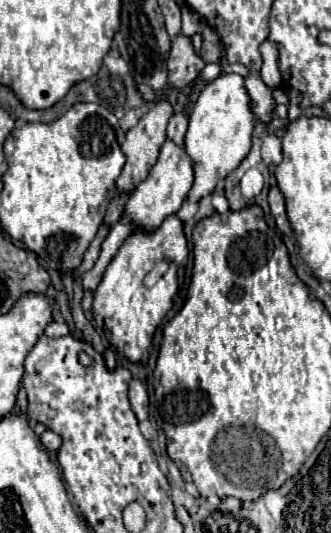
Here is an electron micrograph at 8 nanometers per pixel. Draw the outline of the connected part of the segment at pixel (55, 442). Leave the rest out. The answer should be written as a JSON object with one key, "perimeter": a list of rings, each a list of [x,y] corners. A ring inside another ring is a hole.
{"perimeter":[[[47,429],[43,435],[41,435],[41,443],[43,443],[43,447],[47,449],[47,451],[59,451],[59,447],[61,447],[61,437],[55,433],[55,431],[51,431],[51,429]]]}

